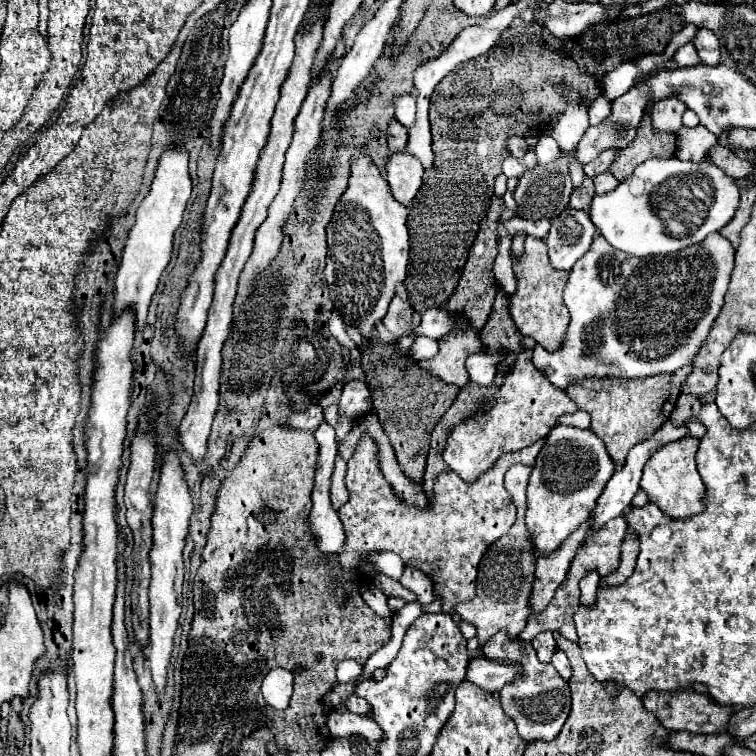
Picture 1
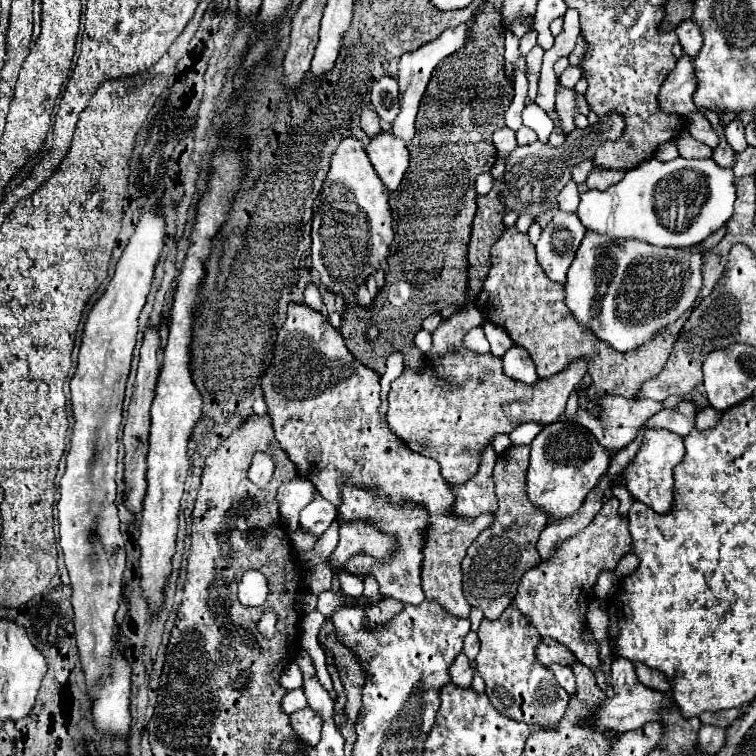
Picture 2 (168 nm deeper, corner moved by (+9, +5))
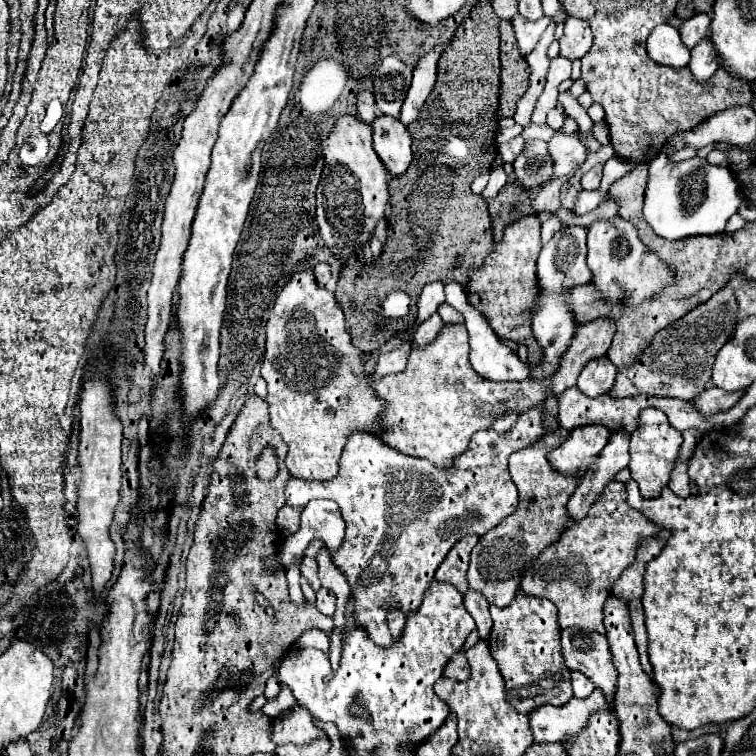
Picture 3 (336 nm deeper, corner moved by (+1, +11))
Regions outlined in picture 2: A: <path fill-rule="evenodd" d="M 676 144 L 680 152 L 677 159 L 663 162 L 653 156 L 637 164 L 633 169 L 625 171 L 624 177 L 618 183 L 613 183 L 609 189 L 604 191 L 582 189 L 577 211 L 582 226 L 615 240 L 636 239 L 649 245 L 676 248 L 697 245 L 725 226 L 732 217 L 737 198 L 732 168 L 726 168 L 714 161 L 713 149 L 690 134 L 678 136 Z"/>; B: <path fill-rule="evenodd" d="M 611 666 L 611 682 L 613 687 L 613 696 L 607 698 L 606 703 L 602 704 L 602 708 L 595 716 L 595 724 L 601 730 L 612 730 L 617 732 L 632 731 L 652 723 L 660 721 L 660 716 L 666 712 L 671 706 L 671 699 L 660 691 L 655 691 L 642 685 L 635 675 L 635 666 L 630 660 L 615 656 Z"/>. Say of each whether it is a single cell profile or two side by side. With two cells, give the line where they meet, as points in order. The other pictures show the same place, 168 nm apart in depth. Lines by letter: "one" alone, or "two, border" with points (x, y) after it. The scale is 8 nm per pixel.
A: two, border (679, 156), (695, 157), (711, 158)
B: one

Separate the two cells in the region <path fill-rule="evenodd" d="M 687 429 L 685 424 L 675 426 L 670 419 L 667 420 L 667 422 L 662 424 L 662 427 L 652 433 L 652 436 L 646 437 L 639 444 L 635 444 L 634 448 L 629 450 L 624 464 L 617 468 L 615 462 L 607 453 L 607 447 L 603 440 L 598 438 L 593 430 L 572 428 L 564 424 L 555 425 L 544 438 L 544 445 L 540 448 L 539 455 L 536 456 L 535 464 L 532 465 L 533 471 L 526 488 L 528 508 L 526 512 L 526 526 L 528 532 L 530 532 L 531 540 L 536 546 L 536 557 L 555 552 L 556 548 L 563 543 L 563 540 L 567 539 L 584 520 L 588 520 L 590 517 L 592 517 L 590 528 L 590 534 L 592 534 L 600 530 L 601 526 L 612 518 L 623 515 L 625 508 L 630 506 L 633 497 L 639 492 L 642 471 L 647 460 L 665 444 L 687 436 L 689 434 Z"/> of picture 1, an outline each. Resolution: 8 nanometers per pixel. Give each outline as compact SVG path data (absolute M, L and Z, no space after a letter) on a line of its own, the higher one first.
M669 419L667 422L664 422L662 427L658 428L655 433L652 433L652 436L646 437L645 440L639 442L639 444L635 444L634 448L629 450L629 453L624 460L624 464L616 468L613 476L611 476L611 479L609 479L607 485L605 485L605 489L603 490L601 496L597 499L597 506L592 512L590 534L600 530L601 526L604 523L609 522L612 518L623 515L625 508L630 506L633 497L637 494L637 492L639 492L642 471L647 460L651 458L656 450L662 446L665 446L665 444L680 440L680 438L687 436L689 434L689 430L687 429L687 425L683 424L680 426L675 426L675 424L673 424L673 422Z
M564 424L555 425L544 438L544 445L540 448L536 462L532 465L526 488L526 526L531 540L536 546L536 557L551 554L563 543L563 540L577 529L584 520L592 517L597 506L597 499L601 496L605 485L616 470L616 464L607 453L603 440L590 429L572 428Z

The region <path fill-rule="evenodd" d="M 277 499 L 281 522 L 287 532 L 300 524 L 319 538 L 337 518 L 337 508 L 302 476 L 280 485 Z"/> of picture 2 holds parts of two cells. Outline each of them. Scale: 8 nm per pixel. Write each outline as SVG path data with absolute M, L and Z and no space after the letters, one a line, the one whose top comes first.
M302 476L291 479L291 481L280 485L277 499L281 522L287 532L293 531L299 524L299 511L302 511L313 499L312 484Z
M312 487L312 490L311 503L299 511L299 524L319 538L337 518L337 508L321 496L316 488Z

